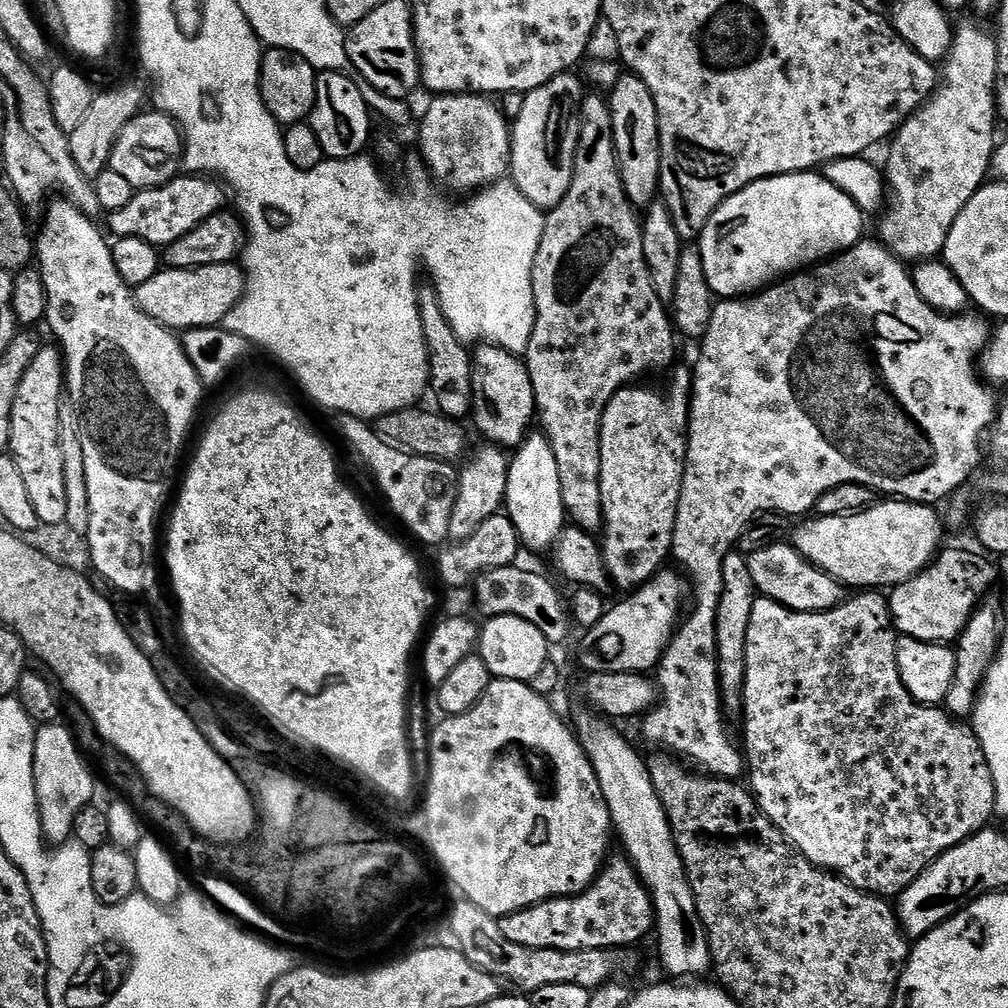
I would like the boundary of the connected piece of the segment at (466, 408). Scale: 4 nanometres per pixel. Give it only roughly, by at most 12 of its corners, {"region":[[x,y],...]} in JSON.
{"region":[[435,287],[415,293],[435,411],[472,411],[472,352]]}

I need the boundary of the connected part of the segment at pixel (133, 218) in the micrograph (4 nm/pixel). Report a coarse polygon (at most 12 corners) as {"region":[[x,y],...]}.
{"region":[[200,174],[145,188],[107,217],[113,237],[167,246],[225,207]]}

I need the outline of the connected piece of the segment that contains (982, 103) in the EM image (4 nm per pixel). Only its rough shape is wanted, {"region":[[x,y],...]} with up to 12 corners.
{"region":[[955,29],[891,137],[878,240],[937,259],[998,143],[996,36]]}

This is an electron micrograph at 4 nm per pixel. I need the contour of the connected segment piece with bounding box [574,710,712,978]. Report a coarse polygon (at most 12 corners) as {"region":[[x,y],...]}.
{"region":[[607,719],[574,723],[615,835],[652,895],[672,978],[712,967],[645,757]]}

